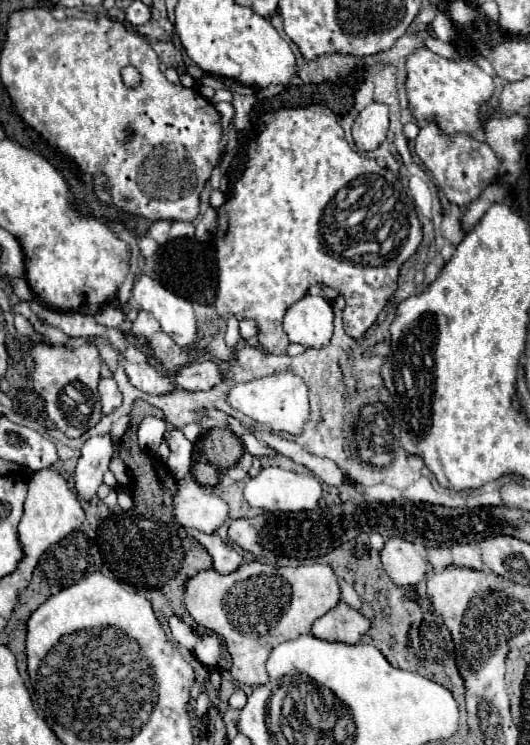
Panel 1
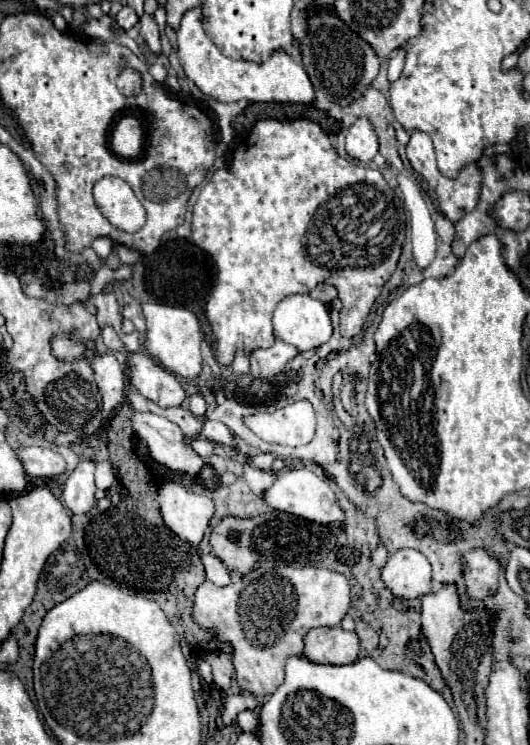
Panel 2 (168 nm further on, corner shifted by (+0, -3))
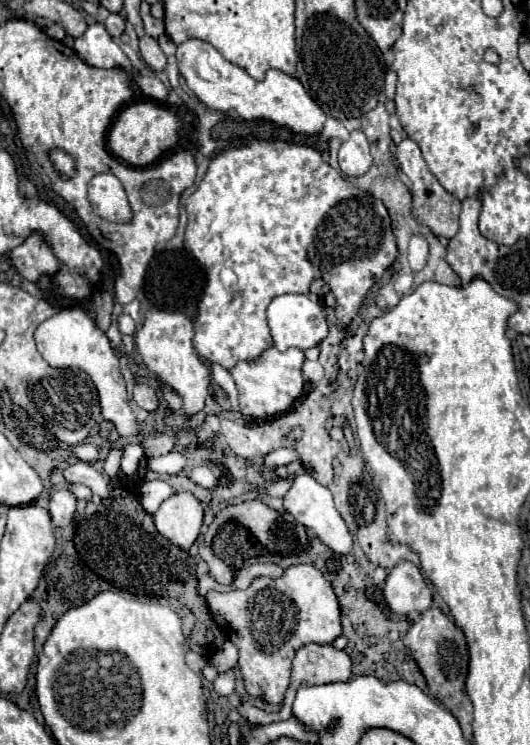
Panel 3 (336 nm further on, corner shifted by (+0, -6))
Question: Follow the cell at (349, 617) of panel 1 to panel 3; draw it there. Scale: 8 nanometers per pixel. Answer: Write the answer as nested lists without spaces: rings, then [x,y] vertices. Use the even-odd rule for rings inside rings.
[[[305,644],[297,650],[297,656],[293,660],[293,672],[291,672],[291,686],[287,690],[283,708],[279,710],[279,720],[291,718],[291,700],[295,698],[295,688],[299,684],[327,684],[327,682],[339,682],[351,678],[351,656],[347,650],[337,650],[333,644]]]

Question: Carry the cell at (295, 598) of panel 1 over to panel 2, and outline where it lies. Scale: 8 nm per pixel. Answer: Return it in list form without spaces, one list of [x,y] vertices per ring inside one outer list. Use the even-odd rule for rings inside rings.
[[[283,567],[281,575],[275,569],[255,569],[227,587],[217,587],[211,581],[205,581],[195,593],[193,613],[201,627],[213,631],[221,641],[233,645],[233,665],[239,687],[255,697],[267,697],[283,683],[287,657],[303,653],[303,637],[307,631],[313,627],[337,627],[347,615],[349,603],[349,581],[341,573],[319,567]]]

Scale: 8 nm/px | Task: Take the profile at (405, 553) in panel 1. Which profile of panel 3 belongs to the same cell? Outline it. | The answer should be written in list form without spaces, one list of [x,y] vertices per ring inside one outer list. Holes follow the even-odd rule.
[[[409,560],[391,568],[389,576],[385,578],[383,596],[389,608],[403,616],[425,612],[433,602],[433,594],[425,576],[421,574],[419,566]]]

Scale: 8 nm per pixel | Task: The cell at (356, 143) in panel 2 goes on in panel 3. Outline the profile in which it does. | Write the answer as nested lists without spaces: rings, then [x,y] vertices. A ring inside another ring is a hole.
[[[361,130],[351,132],[339,148],[339,166],[347,176],[361,176],[371,166],[373,156],[369,152],[369,142]]]

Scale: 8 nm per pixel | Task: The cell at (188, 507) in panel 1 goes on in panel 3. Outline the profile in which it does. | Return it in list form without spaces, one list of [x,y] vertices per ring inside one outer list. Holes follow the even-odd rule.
[[[179,492],[169,496],[155,514],[157,530],[173,544],[189,550],[197,540],[203,524],[203,502],[191,492]]]

